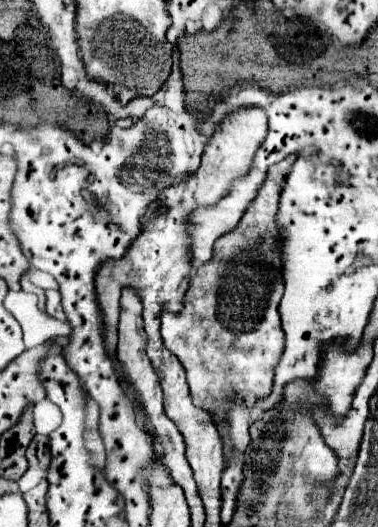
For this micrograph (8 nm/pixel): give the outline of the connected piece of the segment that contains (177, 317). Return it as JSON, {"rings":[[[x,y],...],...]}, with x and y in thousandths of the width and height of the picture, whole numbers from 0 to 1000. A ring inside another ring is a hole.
{"rings":[[[762,296],[714,315],[683,376],[635,425],[577,452],[566,490],[519,512],[487,562],[487,588],[476,596],[429,592],[434,657],[487,694],[508,763],[561,782],[571,805],[598,797],[598,767],[651,759],[651,748],[677,748],[677,759],[693,759],[720,744],[725,694],[751,660],[735,596],[751,543],[730,402],[778,304],[783,296]]]}

